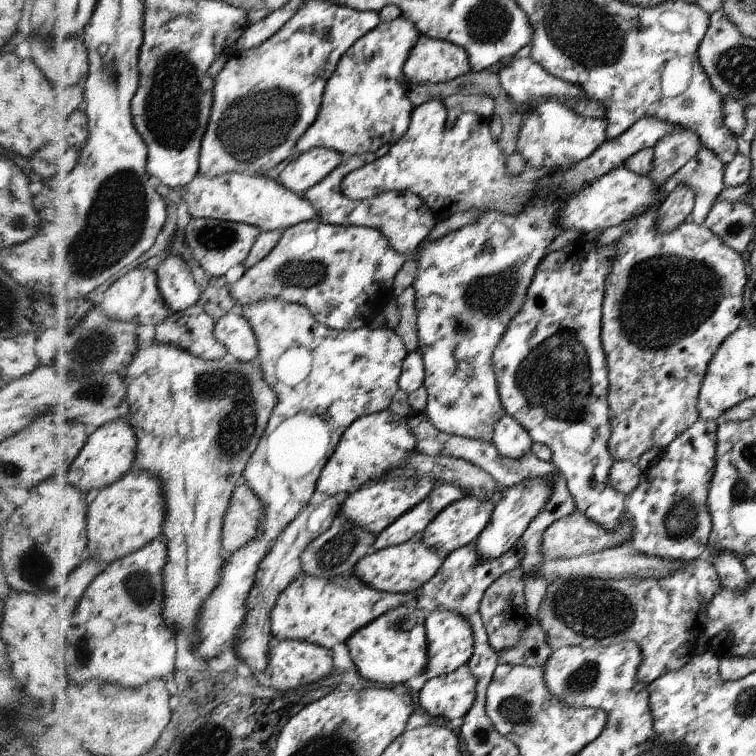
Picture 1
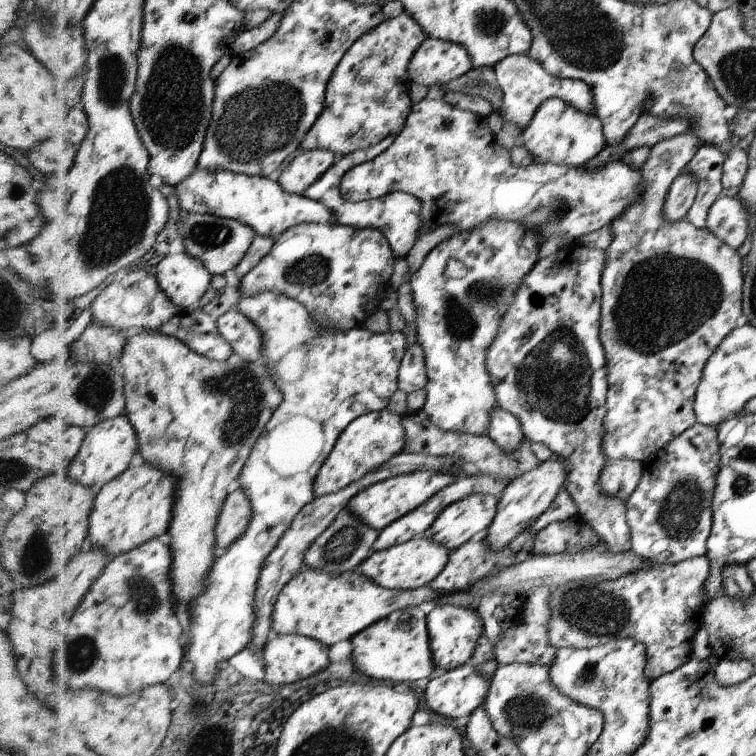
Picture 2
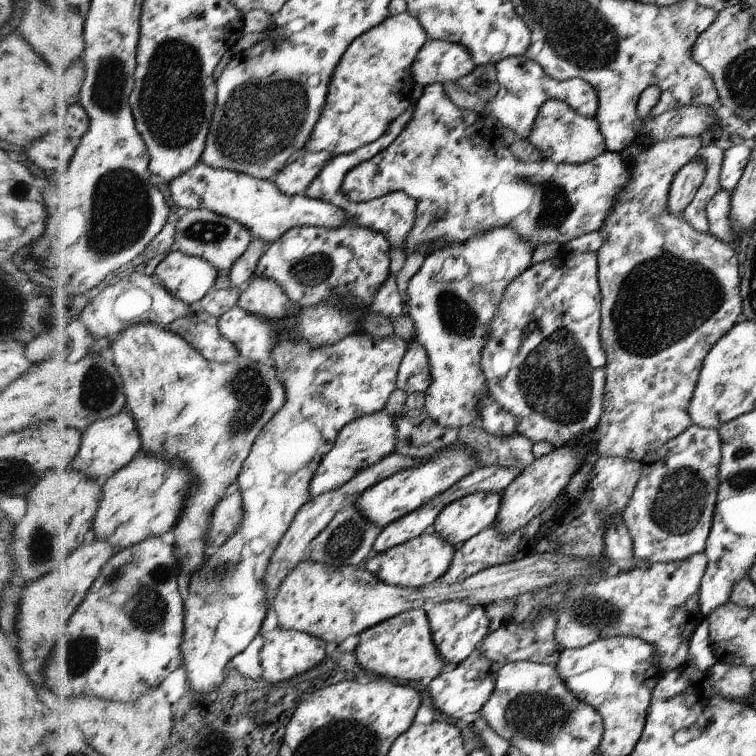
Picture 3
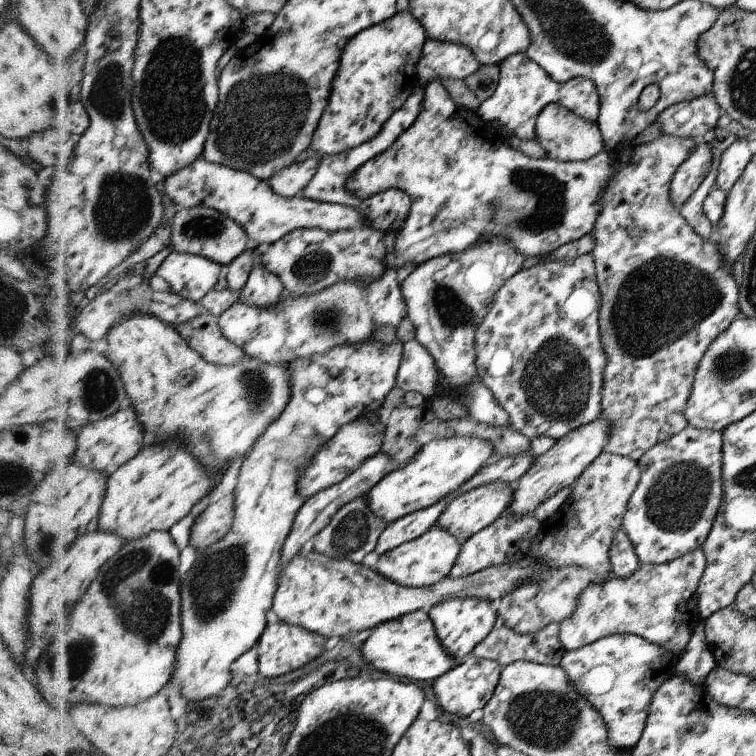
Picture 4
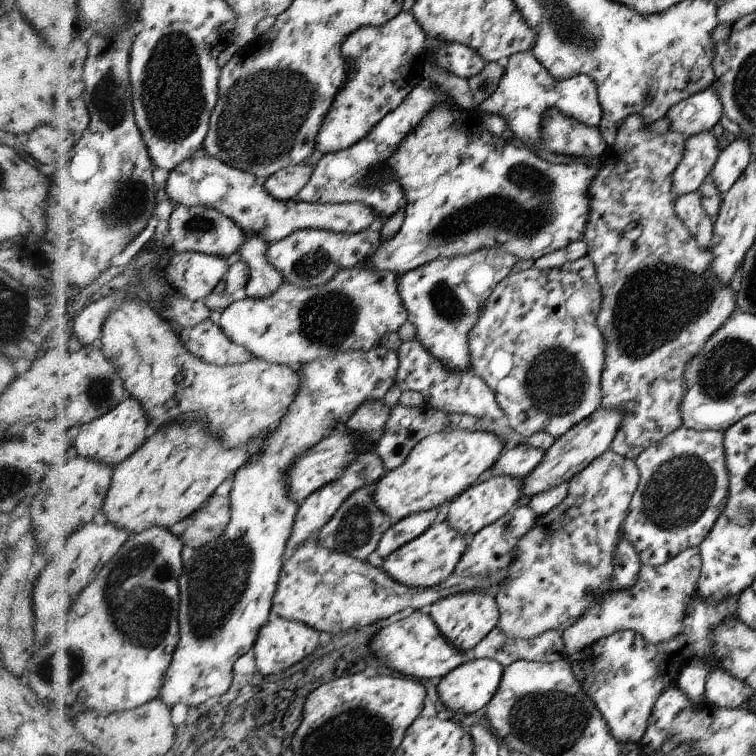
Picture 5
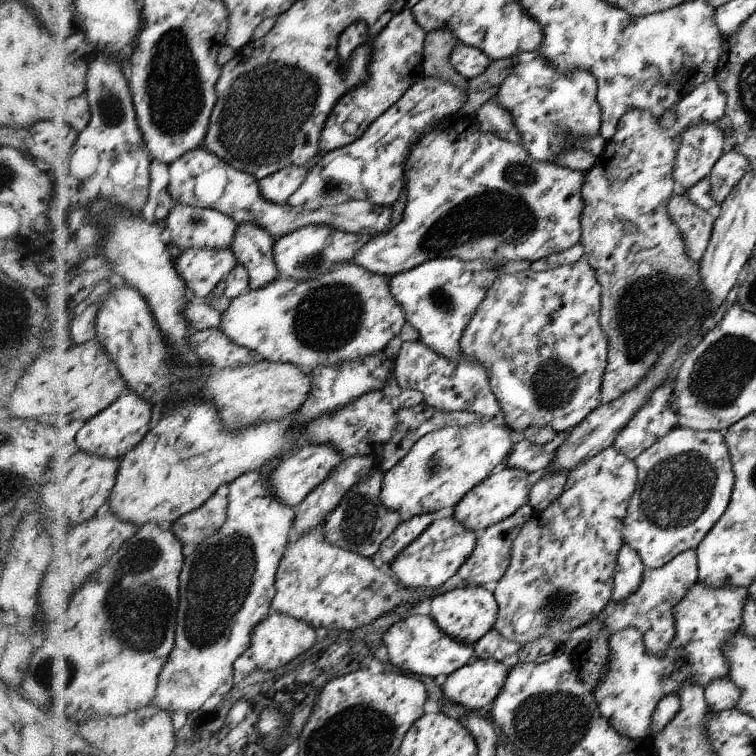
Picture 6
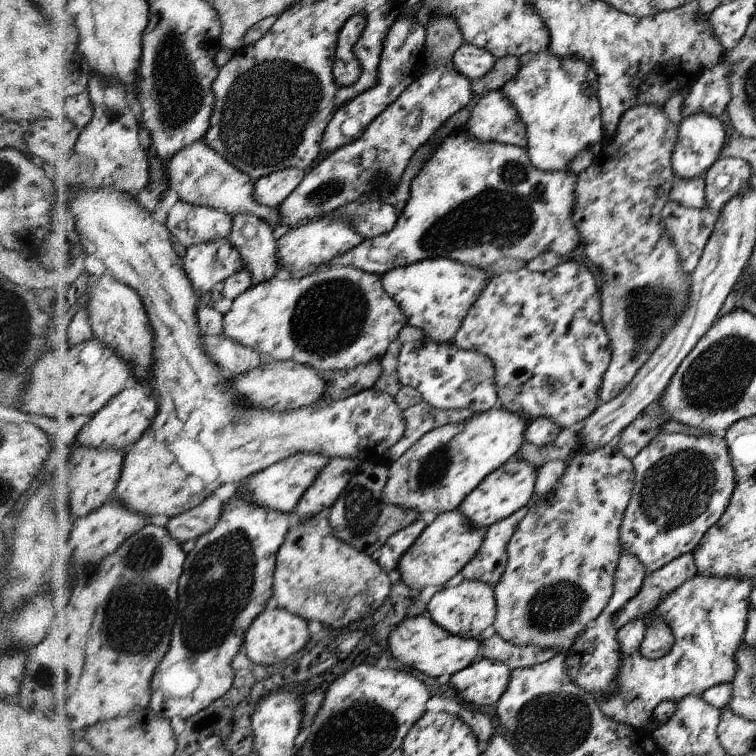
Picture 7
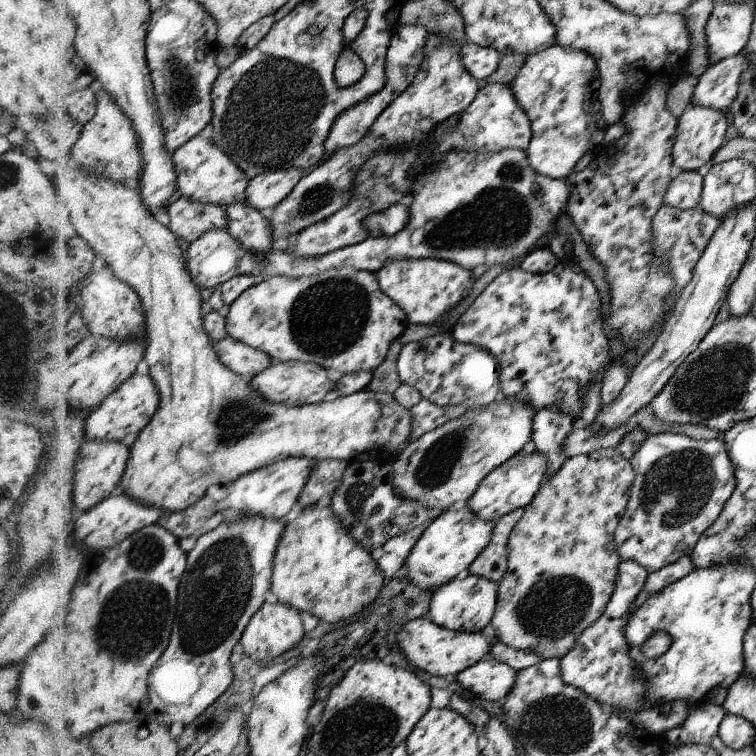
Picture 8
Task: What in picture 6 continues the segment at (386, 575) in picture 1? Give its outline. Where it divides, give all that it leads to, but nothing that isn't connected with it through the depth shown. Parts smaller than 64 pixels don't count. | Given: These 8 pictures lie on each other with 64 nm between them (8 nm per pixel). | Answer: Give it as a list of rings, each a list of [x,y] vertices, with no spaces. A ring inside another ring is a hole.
[[[453,516],[435,520],[414,542],[411,542],[394,560],[385,567],[394,572],[400,584],[410,589],[425,589],[442,586],[451,576],[458,573],[468,556],[475,549],[477,533],[468,530]]]

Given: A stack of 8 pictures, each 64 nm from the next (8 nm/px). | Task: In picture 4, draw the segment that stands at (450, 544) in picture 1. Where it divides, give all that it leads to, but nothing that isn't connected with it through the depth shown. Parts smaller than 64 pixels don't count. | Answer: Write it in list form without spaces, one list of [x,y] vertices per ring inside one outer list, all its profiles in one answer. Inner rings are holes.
[[[501,482],[472,489],[450,502],[439,516],[436,526],[447,530],[455,539],[463,544],[502,516],[502,513],[507,510],[507,506],[511,504],[513,490],[512,484],[507,485]]]

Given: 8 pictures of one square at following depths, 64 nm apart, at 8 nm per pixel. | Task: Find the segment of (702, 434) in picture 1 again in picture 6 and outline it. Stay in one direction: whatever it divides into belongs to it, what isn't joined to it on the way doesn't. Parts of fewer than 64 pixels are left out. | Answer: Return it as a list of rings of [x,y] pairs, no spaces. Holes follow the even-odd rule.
[[[680,426],[659,438],[633,461],[637,462],[639,469],[638,488],[623,522],[623,540],[639,554],[646,568],[655,569],[666,565],[684,551],[696,549],[712,530],[729,503],[734,473],[723,432],[695,431]]]

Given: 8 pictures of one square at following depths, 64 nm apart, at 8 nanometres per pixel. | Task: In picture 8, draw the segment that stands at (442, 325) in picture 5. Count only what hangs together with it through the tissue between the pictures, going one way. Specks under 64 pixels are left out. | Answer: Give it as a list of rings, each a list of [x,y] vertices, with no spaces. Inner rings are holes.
[[[433,258],[394,261],[376,272],[379,286],[403,309],[409,322],[422,326],[442,322],[448,311],[470,294],[476,281],[471,274],[458,263]]]

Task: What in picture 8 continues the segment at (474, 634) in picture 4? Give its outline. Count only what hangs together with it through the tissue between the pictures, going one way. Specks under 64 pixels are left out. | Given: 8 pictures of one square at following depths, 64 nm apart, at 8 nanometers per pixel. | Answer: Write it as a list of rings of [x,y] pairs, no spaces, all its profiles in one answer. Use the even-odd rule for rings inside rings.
[[[463,570],[457,578],[434,589],[429,605],[428,618],[451,631],[474,633],[492,622],[498,606],[498,584],[488,579],[474,576]]]

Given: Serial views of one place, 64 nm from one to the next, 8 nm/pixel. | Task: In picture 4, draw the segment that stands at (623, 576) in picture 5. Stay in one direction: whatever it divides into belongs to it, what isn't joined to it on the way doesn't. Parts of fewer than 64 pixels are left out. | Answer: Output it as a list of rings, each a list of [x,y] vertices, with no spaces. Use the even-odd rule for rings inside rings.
[[[622,529],[616,536],[616,542],[612,545],[611,573],[608,578],[626,578],[639,568],[639,557],[635,553],[635,545],[629,538],[627,532]]]

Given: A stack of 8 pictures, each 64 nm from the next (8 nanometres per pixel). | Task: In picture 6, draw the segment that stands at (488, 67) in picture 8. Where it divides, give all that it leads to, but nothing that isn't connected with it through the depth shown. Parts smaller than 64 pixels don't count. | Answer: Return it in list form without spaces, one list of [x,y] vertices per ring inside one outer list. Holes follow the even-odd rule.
[[[460,42],[455,44],[449,60],[455,71],[467,80],[482,74],[489,62],[490,58],[479,48]]]

